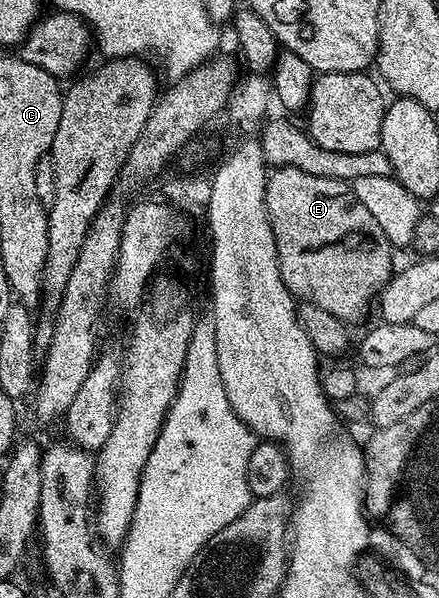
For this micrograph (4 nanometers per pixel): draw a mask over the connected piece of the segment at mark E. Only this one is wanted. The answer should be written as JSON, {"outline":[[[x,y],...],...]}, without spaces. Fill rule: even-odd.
{"outline":[[[295,167],[274,168],[265,183],[265,206],[274,235],[279,275],[290,295],[298,302],[314,305],[333,315],[337,321],[357,321],[369,309],[369,300],[376,298],[395,272],[389,240],[379,231],[379,223],[359,203],[348,181],[307,175]]]}

